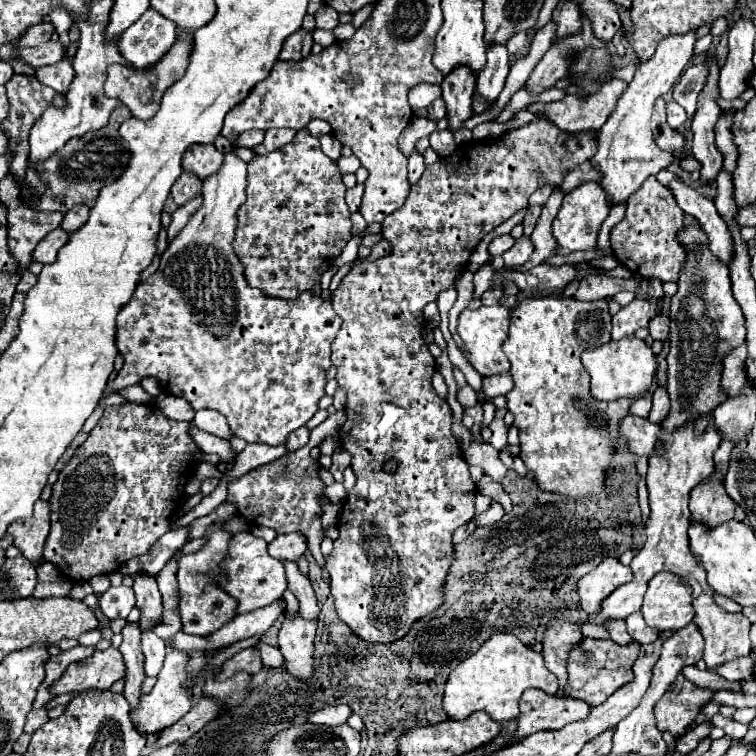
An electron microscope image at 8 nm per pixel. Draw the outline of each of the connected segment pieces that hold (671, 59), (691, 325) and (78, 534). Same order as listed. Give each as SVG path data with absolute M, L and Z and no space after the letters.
M694 31L686 35L672 35L670 39L660 41L656 53L648 61L638 65L638 71L634 79L628 83L622 97L618 99L614 113L596 133L598 151L592 157L592 167L603 174L600 187L604 189L612 207L622 201L628 201L642 187L648 175L656 175L674 161L674 157L668 151L656 149L652 139L650 119L652 119L654 101L672 89L672 85L678 81L684 67L692 59L694 41L696 41Z
M694 227L684 229L680 233L680 243L688 247L688 259L670 305L668 393L672 407L662 427L674 431L686 421L696 421L696 433L700 433L708 425L708 419L704 417L726 399L720 391L722 359L732 347L746 339L746 327L740 305L730 289L728 267L724 267L724 263L716 263L716 257L708 251L708 237L704 237L704 231Z
M124 403L124 405L118 405L118 407L108 407L100 421L96 423L96 427L90 431L88 439L76 449L74 457L70 459L70 463L60 471L58 475L58 481L54 485L54 493L52 493L52 499L50 499L50 509L52 509L52 527L50 527L50 535L46 539L46 545L44 545L44 557L46 561L54 563L60 567L62 575L68 577L70 581L86 581L94 575L108 575L108 573L114 573L116 569L120 569L120 565L124 561L128 561L132 555L144 555L150 551L150 547L166 533L170 531L170 517L174 517L180 509L180 503L184 499L184 485L188 483L188 479L194 475L194 469L196 469L196 457L200 455L200 449L198 445L194 443L192 435L190 435L190 423L186 421L172 421L168 417L164 417L164 413L154 405L154 403L148 403L148 405L136 405L136 403Z

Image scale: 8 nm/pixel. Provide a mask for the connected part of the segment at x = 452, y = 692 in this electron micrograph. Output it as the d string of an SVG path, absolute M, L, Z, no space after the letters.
M494 633L474 655L464 659L448 675L444 689L444 711L450 719L466 719L474 711L486 711L494 721L516 719L520 695L530 687L556 695L558 679L544 667L542 655L524 645L516 635Z

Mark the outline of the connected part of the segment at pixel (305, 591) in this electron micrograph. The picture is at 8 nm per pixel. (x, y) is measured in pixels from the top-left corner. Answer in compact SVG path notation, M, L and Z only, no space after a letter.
M284 561L284 569L286 569L286 579L288 579L288 589L296 595L298 603L300 603L300 615L304 615L304 619L316 619L318 617L318 605L316 605L316 597L314 597L314 589L310 585L308 575L304 575L296 563Z

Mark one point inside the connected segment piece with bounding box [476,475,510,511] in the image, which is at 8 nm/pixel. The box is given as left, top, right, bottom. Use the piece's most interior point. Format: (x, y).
(487, 486)

